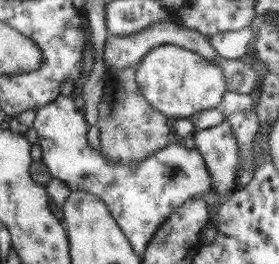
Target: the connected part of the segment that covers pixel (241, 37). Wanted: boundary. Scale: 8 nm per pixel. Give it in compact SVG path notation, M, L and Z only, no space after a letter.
M251 27L209 36L210 44L215 52L224 58L230 59L240 59L244 54L248 53L253 40L254 36Z

